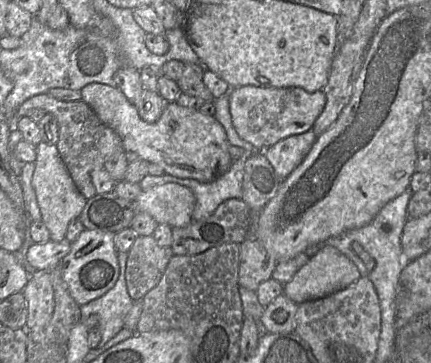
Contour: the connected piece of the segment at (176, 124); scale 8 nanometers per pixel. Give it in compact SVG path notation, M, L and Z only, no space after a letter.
M90 83L80 92L82 101L120 136L125 151L137 153L140 159L160 166L171 176L208 183L226 173L234 161L229 153L231 144L225 129L213 116L183 107L177 102L168 102L159 120L147 123L116 86Z

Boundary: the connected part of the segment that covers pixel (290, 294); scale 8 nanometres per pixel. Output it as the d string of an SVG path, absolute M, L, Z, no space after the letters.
M325 245L298 270L293 279L283 285L283 294L296 303L316 300L342 290L361 277L357 266L342 252L331 245Z

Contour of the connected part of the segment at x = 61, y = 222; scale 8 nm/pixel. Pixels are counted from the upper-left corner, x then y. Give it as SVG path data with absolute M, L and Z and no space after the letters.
M40 142L36 146L35 170L32 186L35 190L40 208L42 222L50 232L50 241L60 242L66 239L68 224L72 219L78 219L87 199L81 194L63 163L56 145Z

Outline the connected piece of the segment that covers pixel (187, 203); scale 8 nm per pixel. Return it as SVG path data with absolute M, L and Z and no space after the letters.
M177 183L157 185L141 194L133 203L135 214L148 213L159 224L172 228L186 227L192 222L196 198L186 186Z

